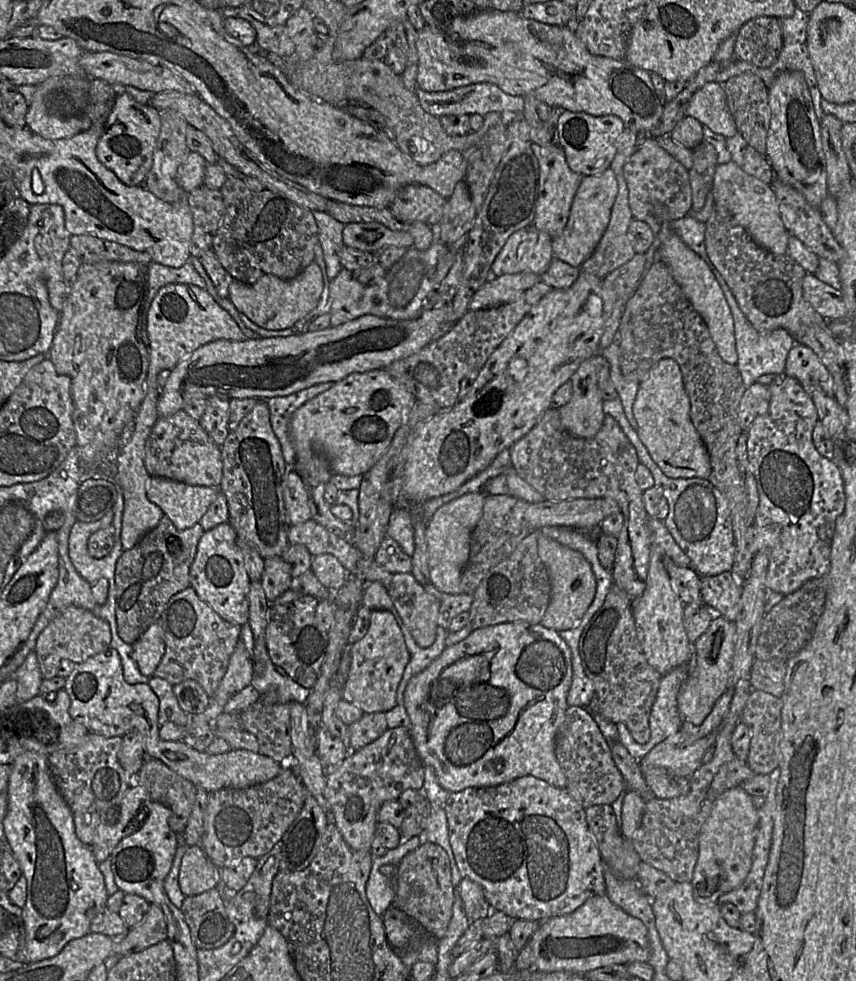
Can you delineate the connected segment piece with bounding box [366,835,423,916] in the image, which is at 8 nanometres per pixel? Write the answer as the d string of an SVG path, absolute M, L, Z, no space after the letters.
M401 835L400 844L389 849L382 856L372 856L372 866L366 884L366 896L373 910L381 916L395 899L395 868L400 860L410 851L417 848L422 837L404 840Z

